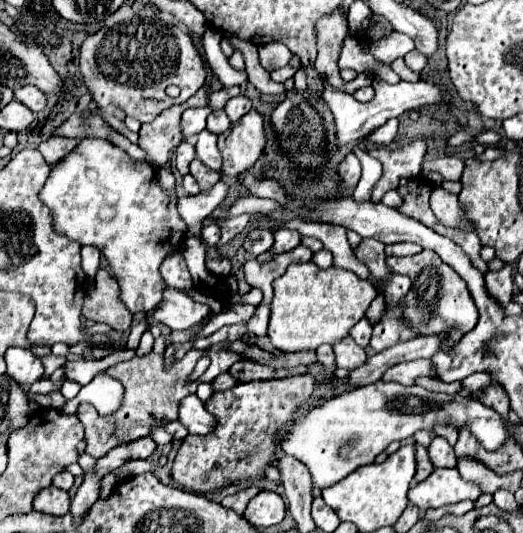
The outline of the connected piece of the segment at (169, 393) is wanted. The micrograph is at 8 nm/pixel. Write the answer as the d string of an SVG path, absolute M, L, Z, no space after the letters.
M221 342L221 344L211 346L205 352L211 358L211 366L195 382L187 382L187 380L189 380L189 372L195 368L197 360L203 356L203 350L189 350L173 368L165 368L163 366L163 356L157 356L153 352L145 354L141 358L135 356L129 362L121 362L121 364L111 366L107 370L107 374L117 378L125 386L123 406L117 412L113 412L111 416L99 416L97 410L93 410L91 404L79 404L77 412L79 412L79 420L85 428L87 452L93 458L101 458L111 448L115 448L119 444L125 444L125 442L131 442L135 438L147 436L151 432L151 428L165 426L165 422L169 422L169 420L177 420L177 406L179 406L181 398L185 398L187 394L193 394L197 384L211 382L215 376L227 372L231 368L231 364L241 358L241 354L229 352L227 346L229 346L229 342Z

